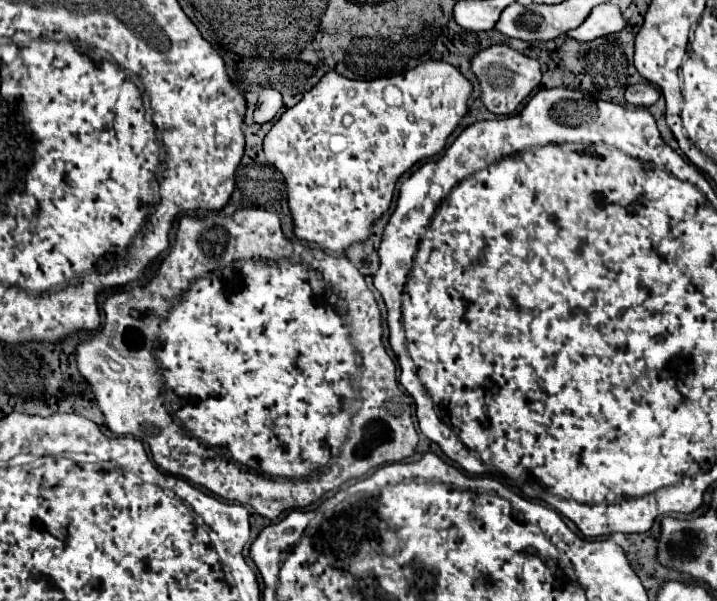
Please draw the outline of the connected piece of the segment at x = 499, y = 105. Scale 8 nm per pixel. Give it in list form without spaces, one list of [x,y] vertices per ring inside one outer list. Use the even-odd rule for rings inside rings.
[[[492,45],[490,49],[480,51],[472,59],[472,71],[480,81],[484,105],[496,115],[512,115],[520,107],[520,103],[534,91],[534,87],[540,85],[542,79],[540,63],[510,49],[508,45]]]

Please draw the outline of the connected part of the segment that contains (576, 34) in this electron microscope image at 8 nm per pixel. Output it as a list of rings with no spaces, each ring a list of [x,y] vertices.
[[[604,3],[600,7],[594,7],[588,19],[584,19],[580,27],[568,31],[568,37],[576,41],[592,41],[596,37],[616,33],[624,29],[624,25],[626,25],[626,19],[622,11],[614,3]]]

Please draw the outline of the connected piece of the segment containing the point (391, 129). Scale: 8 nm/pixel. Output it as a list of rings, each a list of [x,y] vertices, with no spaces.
[[[422,61],[406,73],[370,81],[354,81],[334,69],[328,71],[318,87],[306,91],[300,103],[284,111],[264,137],[264,157],[286,181],[294,235],[336,253],[370,239],[372,225],[390,207],[398,177],[416,161],[438,155],[444,149],[446,139],[468,113],[470,95],[472,83],[460,69],[444,61]]]

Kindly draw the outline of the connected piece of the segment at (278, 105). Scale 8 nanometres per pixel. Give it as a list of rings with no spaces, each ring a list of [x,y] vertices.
[[[264,87],[260,91],[260,99],[258,99],[258,105],[256,105],[256,111],[254,111],[254,121],[256,123],[266,123],[266,121],[272,121],[274,115],[282,109],[282,95],[272,89],[272,87]]]

